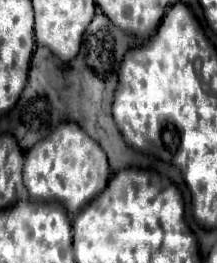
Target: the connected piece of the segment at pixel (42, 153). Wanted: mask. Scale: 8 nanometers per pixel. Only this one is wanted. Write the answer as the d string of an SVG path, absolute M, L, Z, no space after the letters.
M65 122L59 124L43 142L37 142L29 152L25 152L23 180L33 200L59 202L75 216L107 186L109 164L105 152L93 138L89 138L75 122Z

